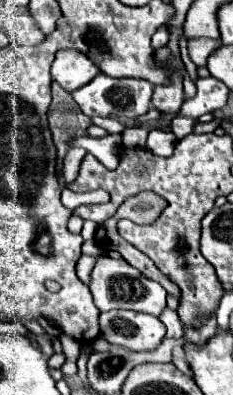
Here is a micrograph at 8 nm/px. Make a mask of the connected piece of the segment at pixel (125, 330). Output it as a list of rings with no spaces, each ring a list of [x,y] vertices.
[[[105,311],[99,315],[99,337],[111,345],[119,345],[131,351],[157,349],[165,337],[163,323],[149,313],[135,311]]]

